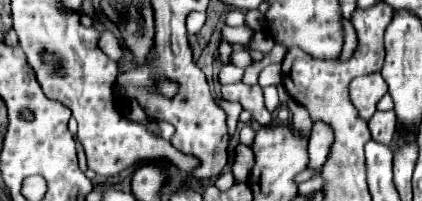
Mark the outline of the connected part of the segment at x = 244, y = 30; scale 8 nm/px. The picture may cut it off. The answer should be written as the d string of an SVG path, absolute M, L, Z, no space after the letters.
M224 25L222 27L222 31L220 31L220 35L222 35L222 39L224 41L228 41L230 45L236 45L236 43L240 43L240 45L244 45L244 43L248 43L250 41L250 37L254 35L248 27L228 27L228 25Z

